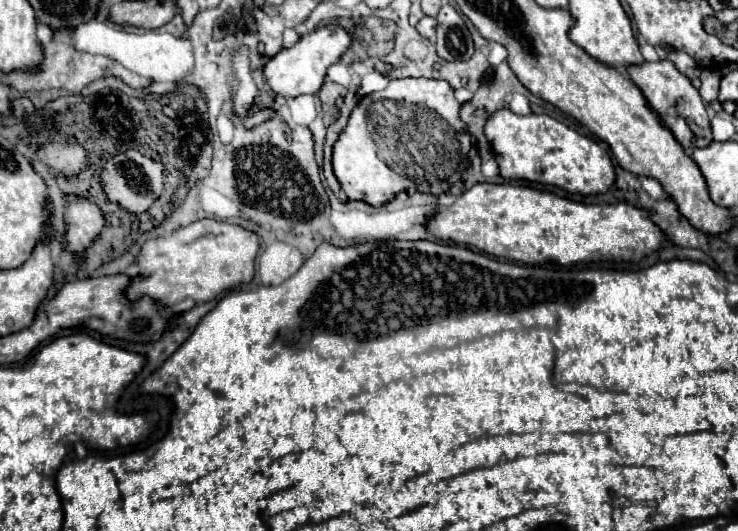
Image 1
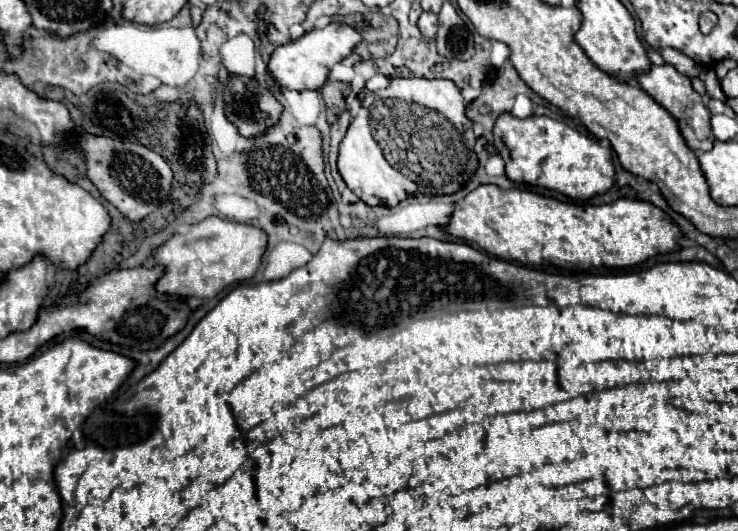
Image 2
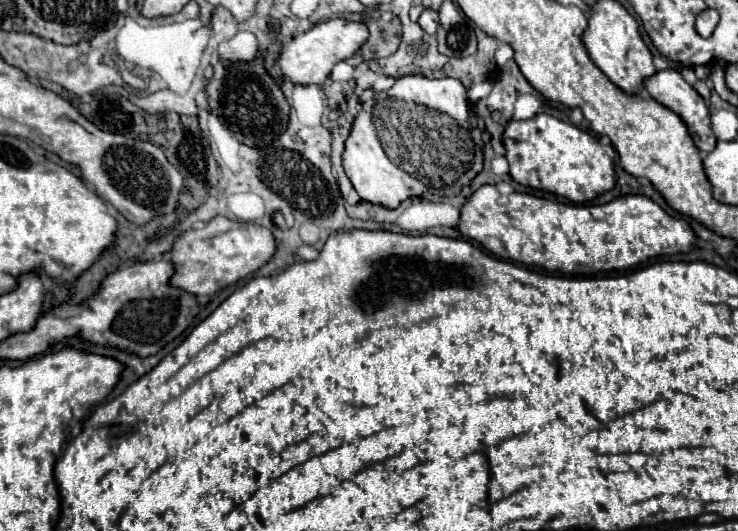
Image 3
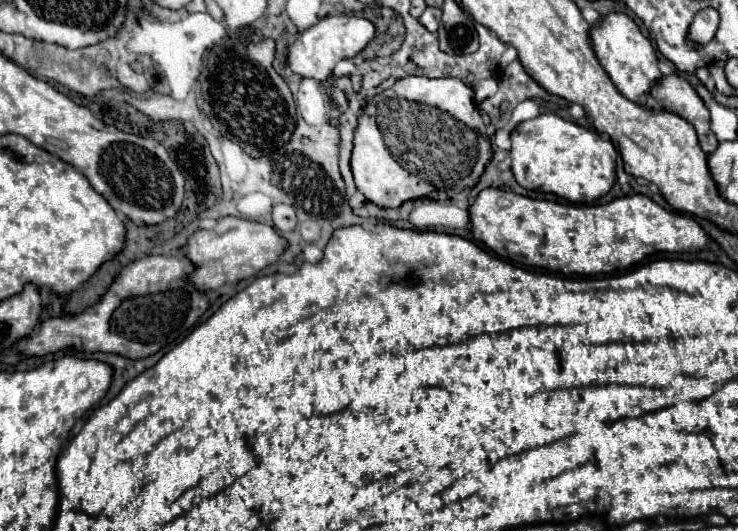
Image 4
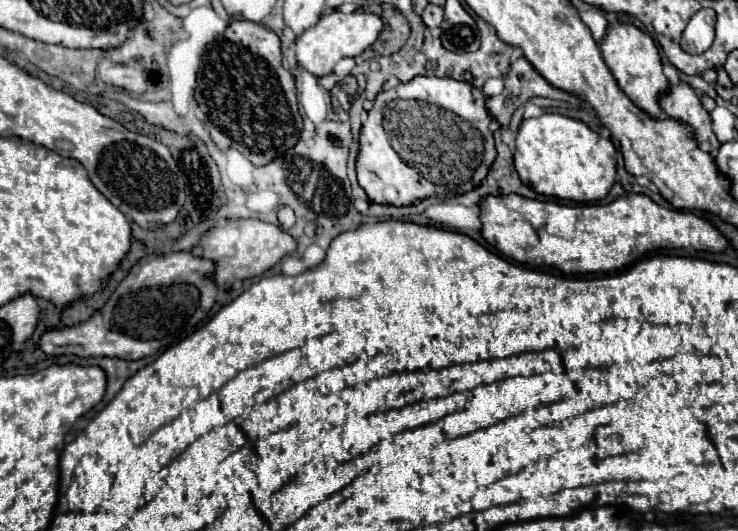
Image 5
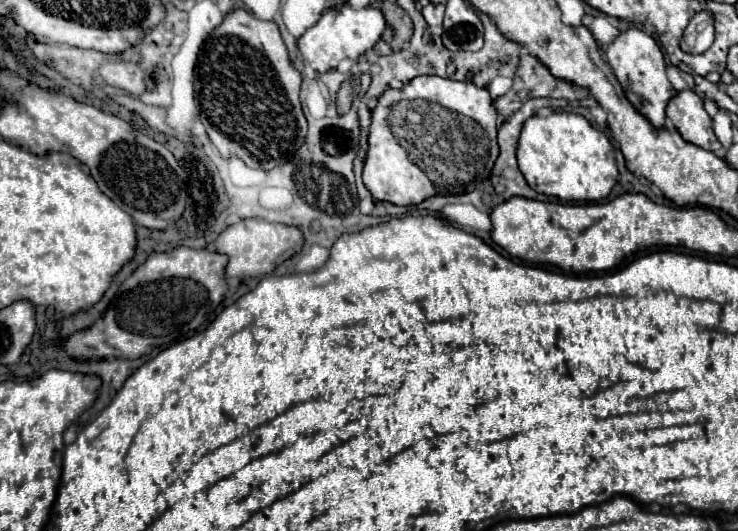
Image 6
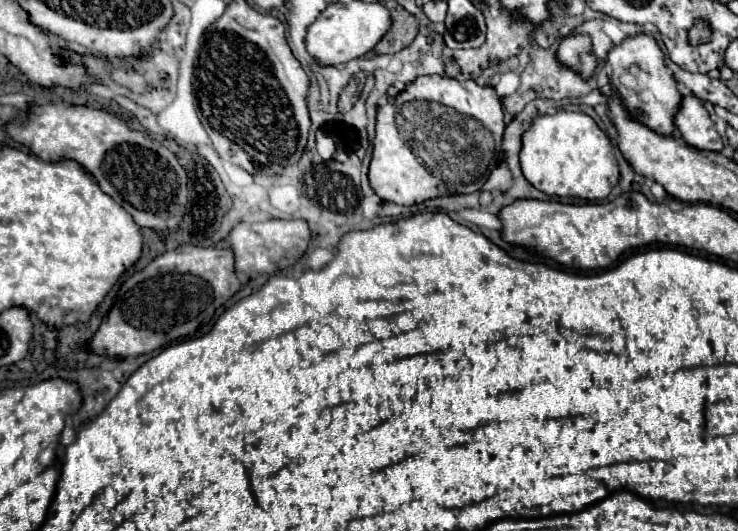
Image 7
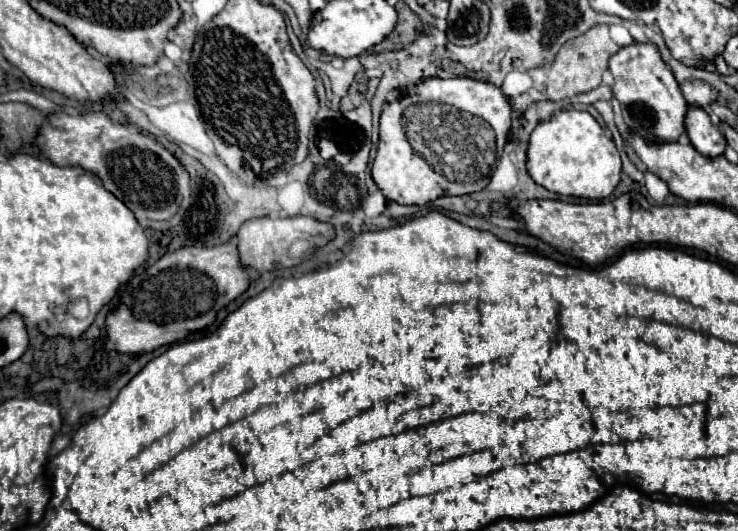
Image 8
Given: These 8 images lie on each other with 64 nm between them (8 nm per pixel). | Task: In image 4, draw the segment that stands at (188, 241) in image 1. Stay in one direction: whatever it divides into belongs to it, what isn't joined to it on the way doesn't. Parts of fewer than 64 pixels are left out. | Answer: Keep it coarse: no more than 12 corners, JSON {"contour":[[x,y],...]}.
{"contour":[[232,216],[194,232],[190,280],[210,292],[254,278],[288,240]]}

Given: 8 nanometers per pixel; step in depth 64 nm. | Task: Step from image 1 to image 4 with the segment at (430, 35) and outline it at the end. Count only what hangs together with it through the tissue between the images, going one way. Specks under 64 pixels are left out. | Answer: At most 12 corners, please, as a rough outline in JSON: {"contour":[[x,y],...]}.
{"contour":[[428,6],[420,16],[426,30],[436,32],[442,10]]}

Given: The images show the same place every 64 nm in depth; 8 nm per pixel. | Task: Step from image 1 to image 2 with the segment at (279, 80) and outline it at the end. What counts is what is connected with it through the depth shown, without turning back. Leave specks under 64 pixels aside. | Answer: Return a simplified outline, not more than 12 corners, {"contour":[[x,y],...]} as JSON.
{"contour":[[330,22],[278,46],[268,68],[282,88],[318,90],[360,32]]}

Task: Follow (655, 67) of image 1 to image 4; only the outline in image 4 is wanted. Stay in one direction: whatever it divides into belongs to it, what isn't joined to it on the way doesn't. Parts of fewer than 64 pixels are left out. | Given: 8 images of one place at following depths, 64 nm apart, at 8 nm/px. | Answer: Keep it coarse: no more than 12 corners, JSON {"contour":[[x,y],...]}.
{"contour":[[664,76],[652,88],[662,110],[696,128],[706,154],[718,148],[710,112],[688,80]]}

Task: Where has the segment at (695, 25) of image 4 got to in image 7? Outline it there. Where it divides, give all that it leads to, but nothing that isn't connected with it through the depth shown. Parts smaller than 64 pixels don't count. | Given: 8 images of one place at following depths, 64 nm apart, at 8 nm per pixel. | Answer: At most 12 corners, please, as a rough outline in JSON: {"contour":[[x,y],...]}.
{"contour":[[702,22],[690,30],[690,42],[706,42],[710,30]]}

